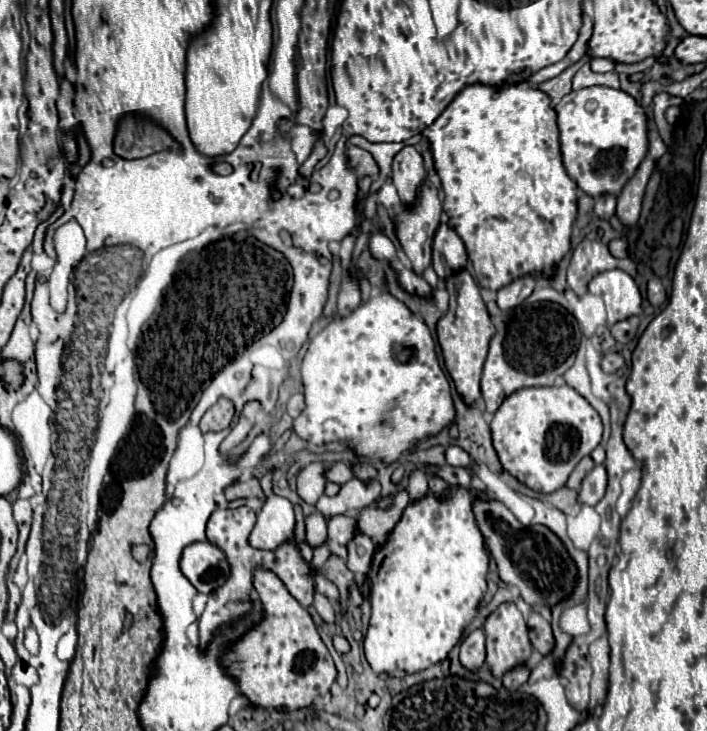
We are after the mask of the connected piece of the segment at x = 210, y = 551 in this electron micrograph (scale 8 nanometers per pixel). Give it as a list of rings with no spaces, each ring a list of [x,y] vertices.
[[[208,541],[188,545],[182,551],[180,569],[200,593],[212,593],[230,575],[224,553]]]

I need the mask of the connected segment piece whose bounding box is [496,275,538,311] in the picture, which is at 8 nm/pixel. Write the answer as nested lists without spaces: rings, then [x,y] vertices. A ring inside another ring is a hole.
[[[526,275],[526,277],[522,277],[522,279],[512,281],[510,285],[502,287],[502,289],[498,291],[498,299],[496,299],[498,307],[500,307],[502,311],[508,311],[508,309],[512,309],[512,307],[518,307],[518,305],[532,293],[536,281],[538,281],[538,279],[536,279],[534,275]]]

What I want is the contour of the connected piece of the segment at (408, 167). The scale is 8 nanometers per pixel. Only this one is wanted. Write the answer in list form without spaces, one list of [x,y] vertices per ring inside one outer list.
[[[414,145],[402,147],[392,159],[392,181],[404,205],[410,205],[418,197],[418,187],[426,177],[422,155]]]

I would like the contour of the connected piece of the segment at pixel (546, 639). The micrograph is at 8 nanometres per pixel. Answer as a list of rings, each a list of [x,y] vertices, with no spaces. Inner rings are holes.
[[[532,611],[528,617],[528,631],[530,631],[530,641],[532,647],[540,653],[540,655],[548,655],[554,649],[554,635],[552,635],[552,627],[550,623],[538,613]]]

